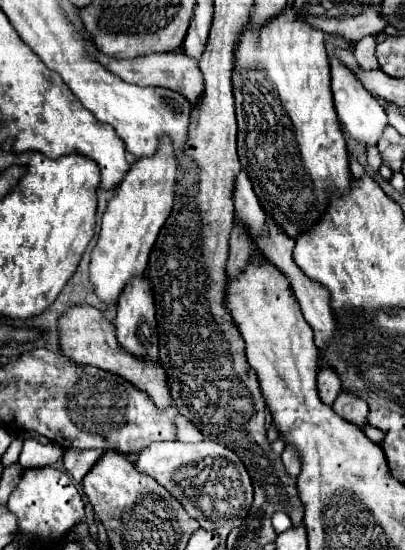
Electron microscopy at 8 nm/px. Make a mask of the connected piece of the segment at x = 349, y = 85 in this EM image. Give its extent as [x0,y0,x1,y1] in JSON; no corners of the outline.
[330,59,388,147]

